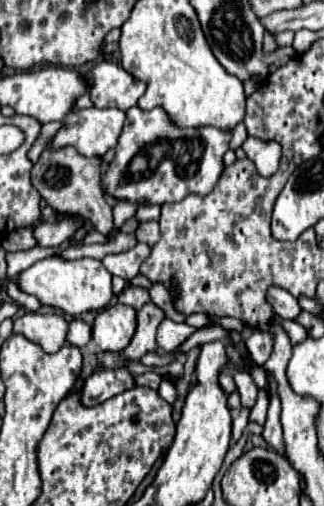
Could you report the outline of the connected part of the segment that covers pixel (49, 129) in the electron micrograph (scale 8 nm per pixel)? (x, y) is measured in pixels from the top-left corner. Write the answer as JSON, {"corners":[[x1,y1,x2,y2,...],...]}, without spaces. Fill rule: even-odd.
{"corners":[[63,121,45,123,45,125,41,127,41,135,39,135,39,139,35,141,35,145,33,145,33,147,31,147,31,151,29,151,29,157,31,157,31,161,33,161,33,163,39,159,39,155,41,155,41,151,45,149,45,145,47,145,49,137,53,137,61,127,63,127]]}

